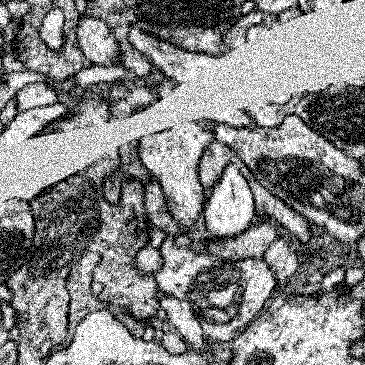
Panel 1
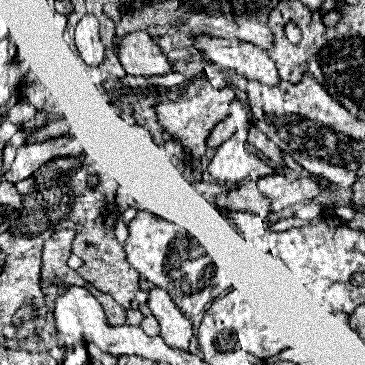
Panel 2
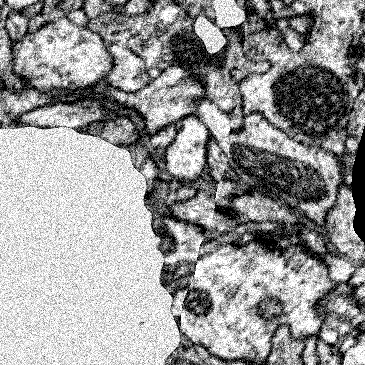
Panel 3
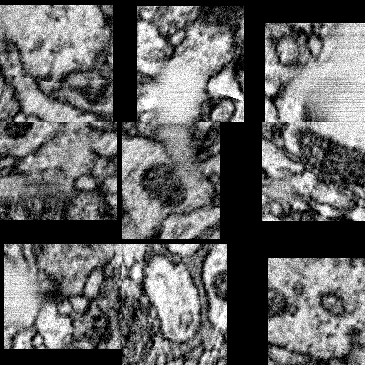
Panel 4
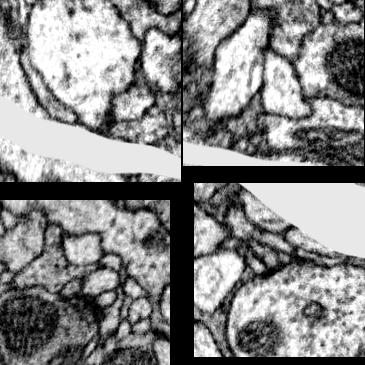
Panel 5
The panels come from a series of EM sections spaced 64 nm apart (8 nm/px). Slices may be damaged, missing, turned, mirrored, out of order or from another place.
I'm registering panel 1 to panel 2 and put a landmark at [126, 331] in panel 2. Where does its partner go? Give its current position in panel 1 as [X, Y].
[149, 345]

